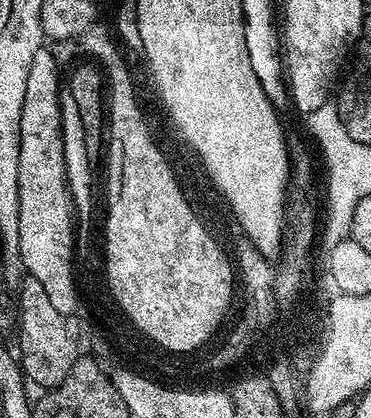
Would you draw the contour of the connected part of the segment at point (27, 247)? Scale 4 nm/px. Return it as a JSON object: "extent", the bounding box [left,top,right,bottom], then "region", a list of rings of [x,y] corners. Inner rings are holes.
{"extent":[18,100,70,316],"region":[[[30,100],[22,102],[20,111],[20,149],[18,166],[24,168],[26,184],[22,184],[22,230],[18,230],[20,239],[20,262],[23,271],[31,279],[42,282],[46,298],[50,298],[50,309],[64,316],[64,195],[70,191],[64,161],[63,144],[58,142],[36,142],[36,140],[56,140],[63,138],[63,132],[56,132],[52,126],[42,126],[42,130],[30,132]]]}

